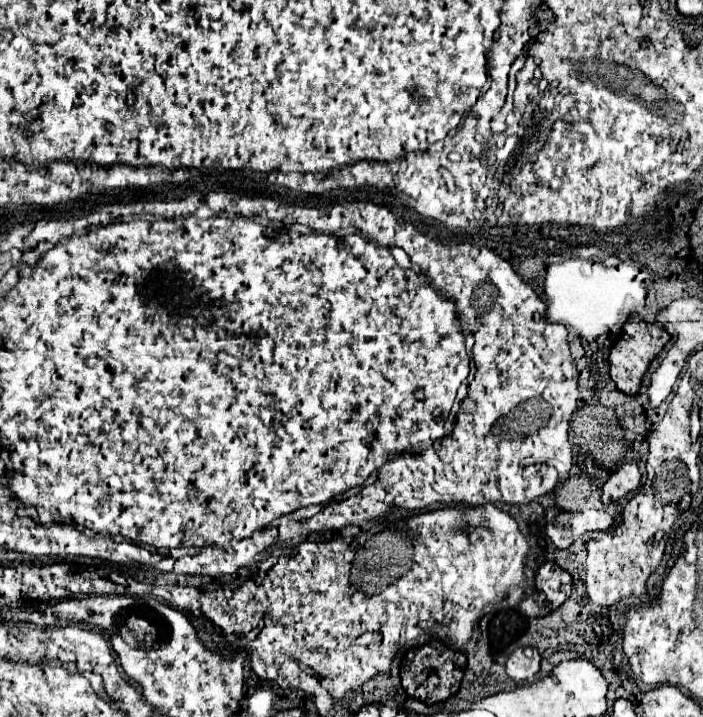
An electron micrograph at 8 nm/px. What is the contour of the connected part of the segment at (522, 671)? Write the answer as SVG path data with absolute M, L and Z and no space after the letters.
M517 648L507 660L507 676L517 682L531 680L541 668L541 656L535 648Z

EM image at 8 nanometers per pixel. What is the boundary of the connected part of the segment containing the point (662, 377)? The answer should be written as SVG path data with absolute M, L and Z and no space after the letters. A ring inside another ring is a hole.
M671 348L661 354L659 368L651 374L651 386L649 386L649 401L652 407L658 407L673 390L673 384L685 364L687 354L683 354L677 348Z

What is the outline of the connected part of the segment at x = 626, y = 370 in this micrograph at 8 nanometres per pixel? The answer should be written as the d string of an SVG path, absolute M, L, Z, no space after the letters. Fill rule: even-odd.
M615 344L609 354L609 374L617 388L629 396L635 396L651 360L659 356L663 346L665 344Z

